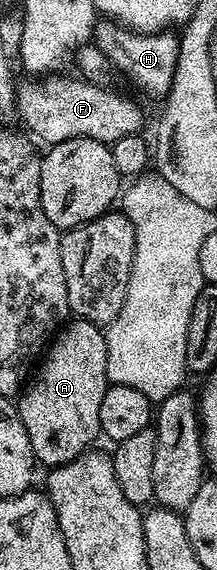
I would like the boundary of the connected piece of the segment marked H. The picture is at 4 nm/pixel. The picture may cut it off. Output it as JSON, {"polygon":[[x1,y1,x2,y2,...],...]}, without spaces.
{"polygon":[[104,19,94,30,94,41,109,62,117,70,120,68,146,96,167,98,174,83,174,71,178,67,180,51,180,38,175,32,133,33,130,29]]}

